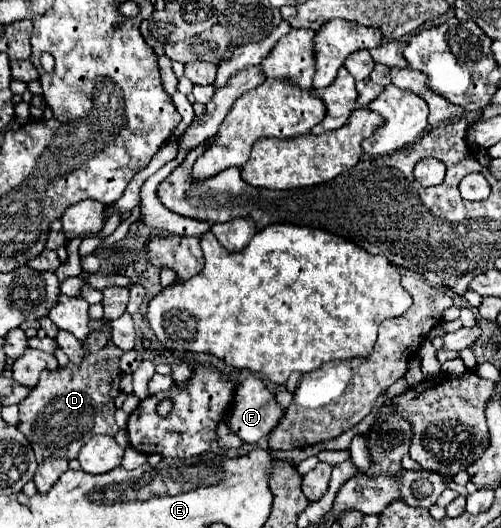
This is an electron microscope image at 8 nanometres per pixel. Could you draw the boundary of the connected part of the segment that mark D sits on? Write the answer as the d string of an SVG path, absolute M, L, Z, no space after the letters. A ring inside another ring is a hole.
M111 340L107 342L107 346L103 346L97 352L91 352L83 358L83 364L77 366L73 362L69 362L65 368L57 368L57 370L45 370L41 372L41 378L37 382L37 386L31 390L31 394L19 404L19 430L27 436L27 440L33 446L35 458L37 462L43 462L45 458L53 456L53 458L77 458L79 448L91 440L97 434L109 434L115 436L119 426L115 422L115 398L121 392L119 382L121 382L121 358L123 350L117 348Z

